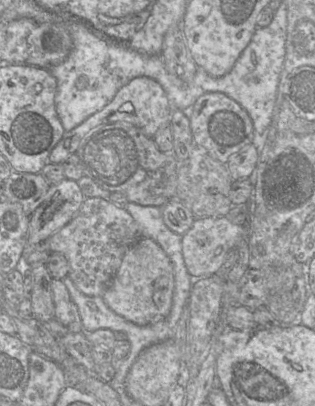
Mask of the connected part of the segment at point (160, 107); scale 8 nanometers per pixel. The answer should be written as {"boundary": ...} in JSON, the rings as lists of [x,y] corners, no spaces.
{"boundary":[[[146,76],[136,77],[120,88],[113,100],[104,108],[88,117],[74,129],[65,131],[60,141],[50,152],[48,161],[62,163],[77,151],[81,141],[90,131],[115,122],[129,123],[140,129],[147,137],[154,138],[162,127],[171,124],[173,110],[165,91],[156,80]]]}

